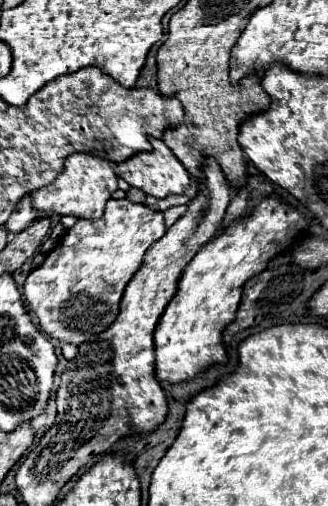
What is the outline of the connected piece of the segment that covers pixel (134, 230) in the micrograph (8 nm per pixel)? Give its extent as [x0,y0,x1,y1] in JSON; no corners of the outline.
[24,198,166,344]

